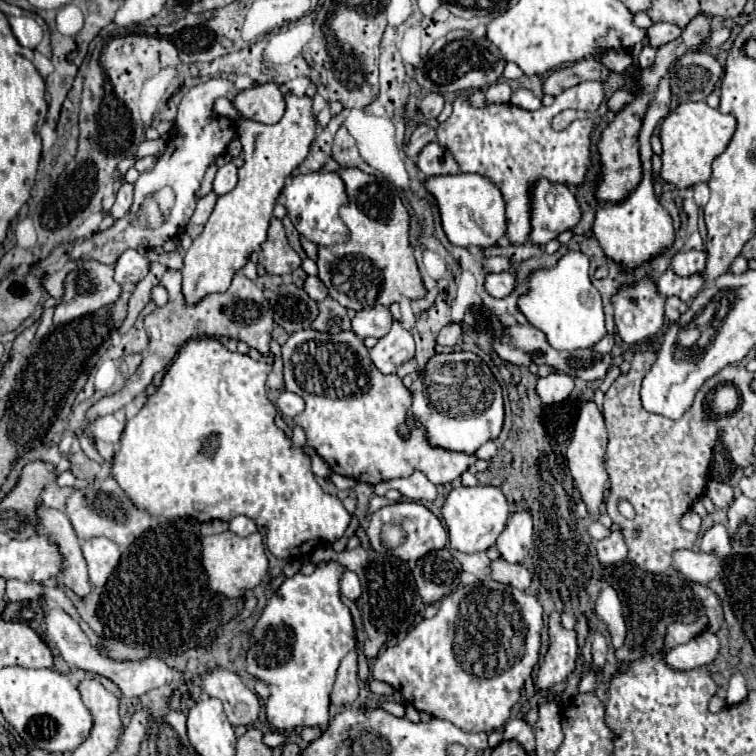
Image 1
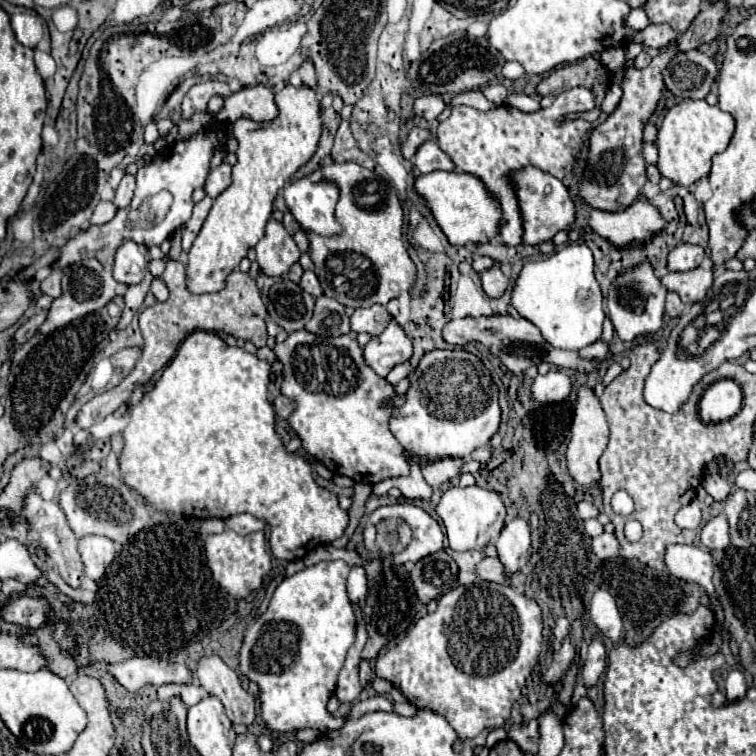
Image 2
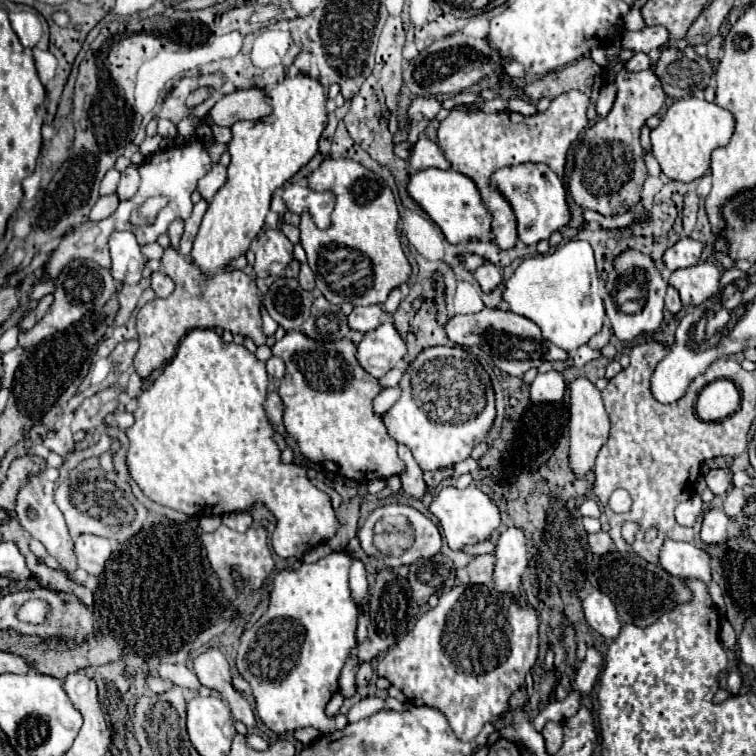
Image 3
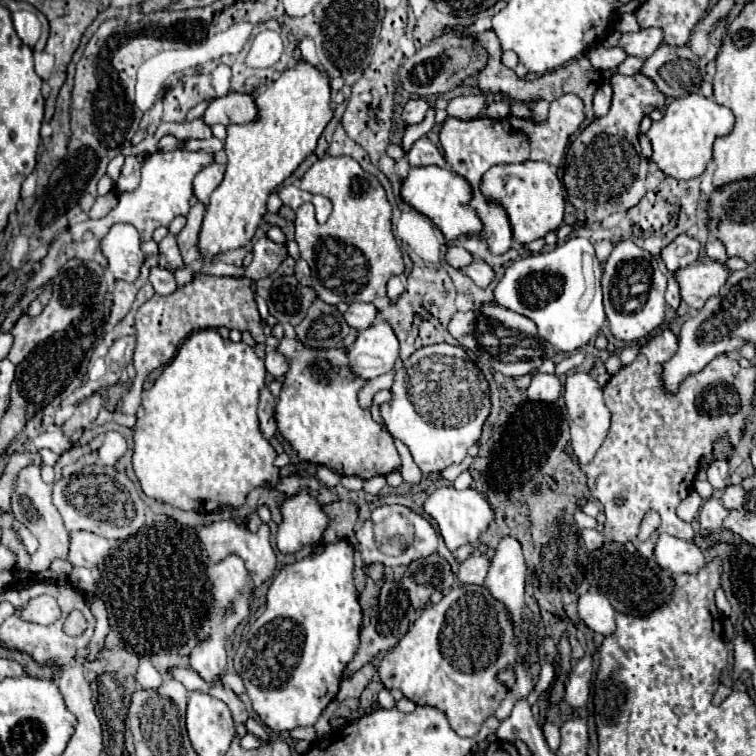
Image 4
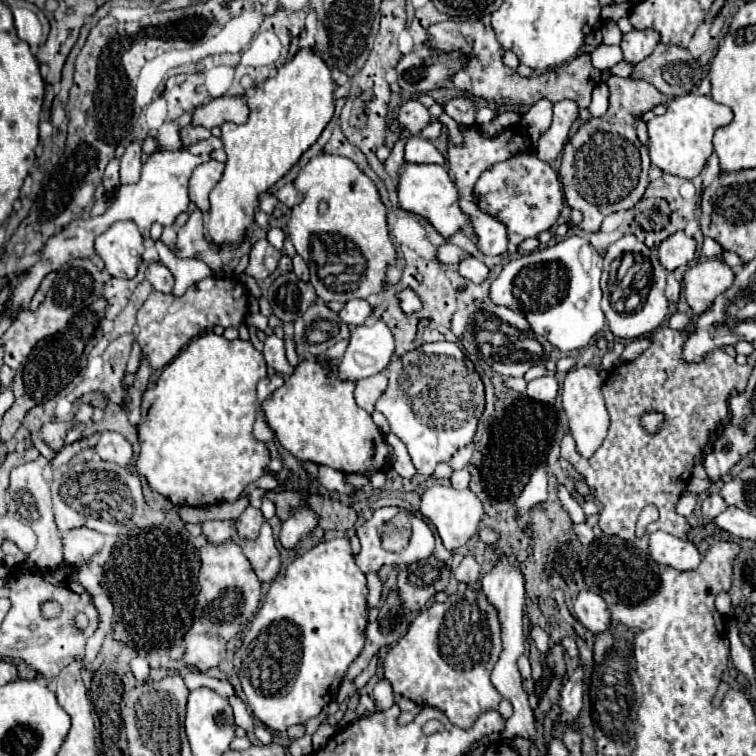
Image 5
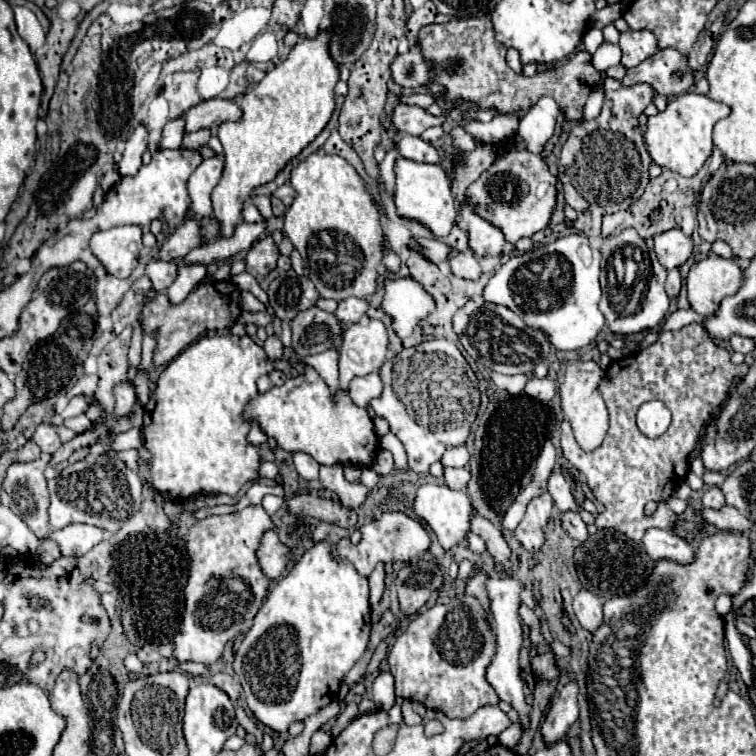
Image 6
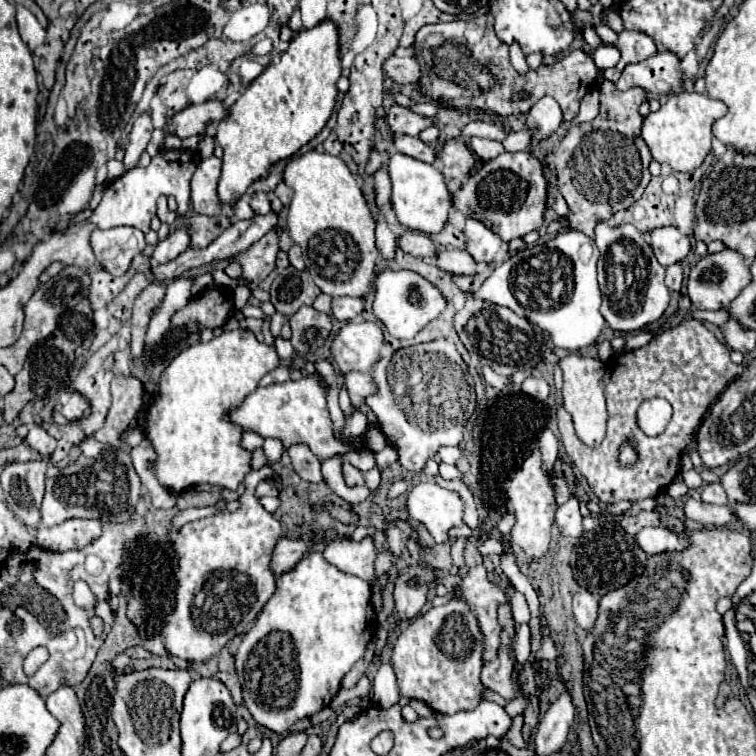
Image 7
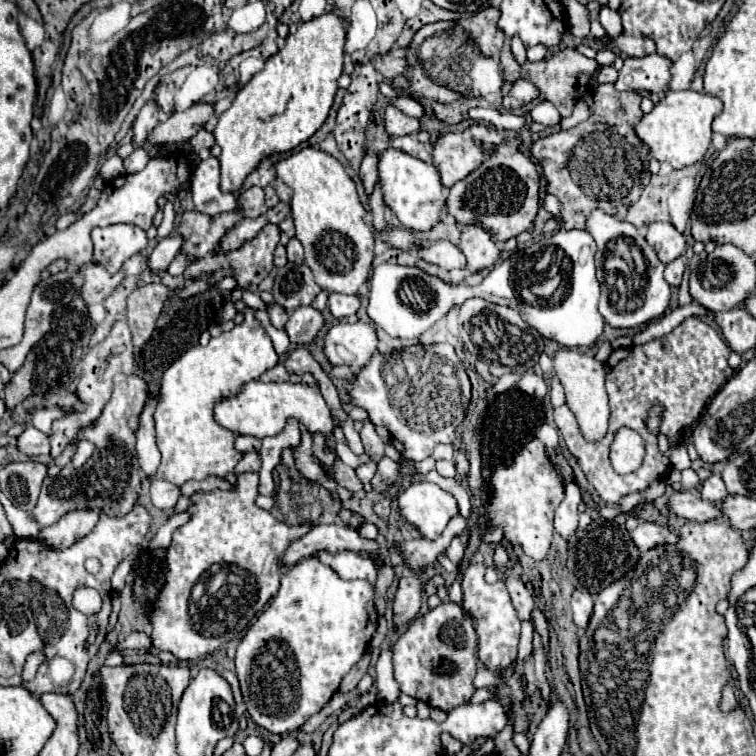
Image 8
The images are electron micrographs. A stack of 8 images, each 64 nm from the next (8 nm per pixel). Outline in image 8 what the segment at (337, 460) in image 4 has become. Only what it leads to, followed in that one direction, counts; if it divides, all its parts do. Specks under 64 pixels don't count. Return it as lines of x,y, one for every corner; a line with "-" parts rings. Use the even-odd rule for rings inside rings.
252,380
246,382
242,386
242,390
236,396
228,396
216,402
214,406
214,420
234,432
234,434
242,434
242,436
254,436
254,438
266,438
266,436
276,436
282,432
286,420
294,416
300,422
302,430
308,432
324,432
330,434
332,428
332,418
330,418
330,410
320,394
318,388
310,388
306,384
264,384
260,380

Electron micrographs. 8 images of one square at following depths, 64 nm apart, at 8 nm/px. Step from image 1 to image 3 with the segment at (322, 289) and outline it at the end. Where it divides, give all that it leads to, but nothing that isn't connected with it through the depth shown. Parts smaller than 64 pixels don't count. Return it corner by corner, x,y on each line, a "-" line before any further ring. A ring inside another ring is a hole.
302,262
302,266
300,266
298,282
300,282
302,288
306,288
306,290
310,290
310,292
316,288
316,284
314,284
314,272
310,272
310,266
308,266
306,262

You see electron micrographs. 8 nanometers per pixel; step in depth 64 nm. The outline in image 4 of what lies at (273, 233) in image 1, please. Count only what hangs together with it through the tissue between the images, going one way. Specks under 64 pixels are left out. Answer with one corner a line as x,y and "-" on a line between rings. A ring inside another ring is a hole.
260,238
254,244
252,254
254,254
252,264
246,268
244,276
250,278
250,280
254,280
254,282
260,280
260,278
270,276
272,272
276,272
278,266
282,264
282,260
288,256
284,246
278,246
272,240
268,240
268,238

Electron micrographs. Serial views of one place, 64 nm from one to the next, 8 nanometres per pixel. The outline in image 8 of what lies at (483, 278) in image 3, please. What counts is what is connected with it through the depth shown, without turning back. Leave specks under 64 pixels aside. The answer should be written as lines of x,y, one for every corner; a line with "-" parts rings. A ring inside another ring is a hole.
424,240
424,242
420,242
420,248
416,250
416,254
420,258
424,258
426,262
438,264
446,270
466,266
466,258
462,256
460,248
450,244
448,240

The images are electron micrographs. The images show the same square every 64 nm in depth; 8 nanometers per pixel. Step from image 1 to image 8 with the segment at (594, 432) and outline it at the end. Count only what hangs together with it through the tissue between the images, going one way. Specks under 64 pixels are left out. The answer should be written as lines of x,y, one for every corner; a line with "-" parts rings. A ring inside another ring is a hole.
558,350
554,354
554,372
564,386
566,404
574,412
586,440
600,440
608,432
608,394
604,390
604,364
576,350

